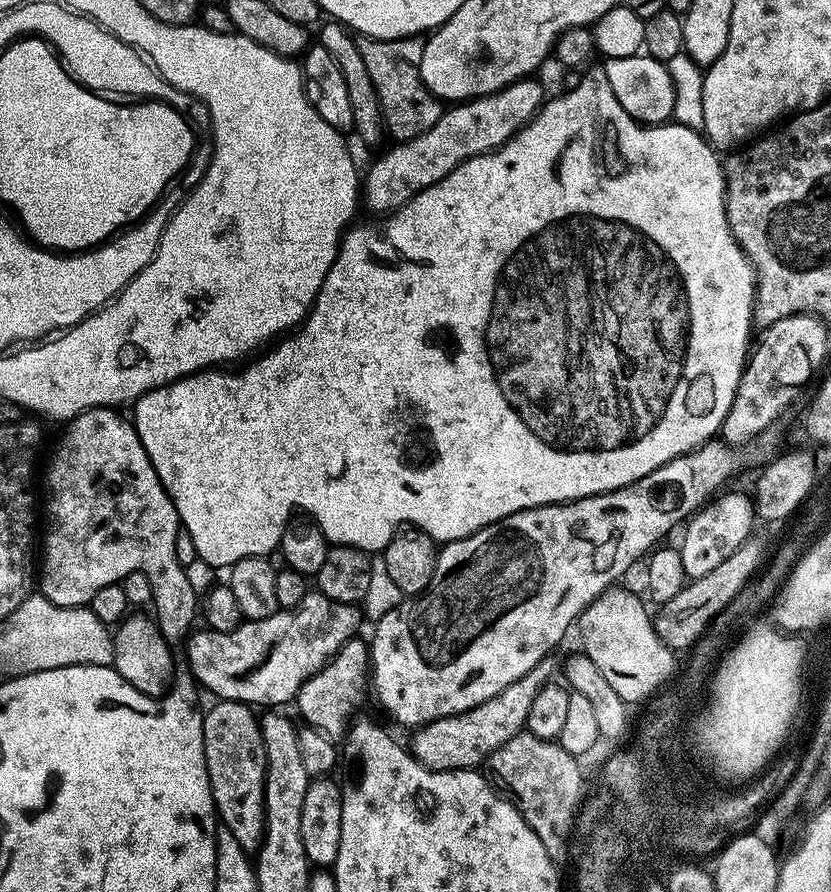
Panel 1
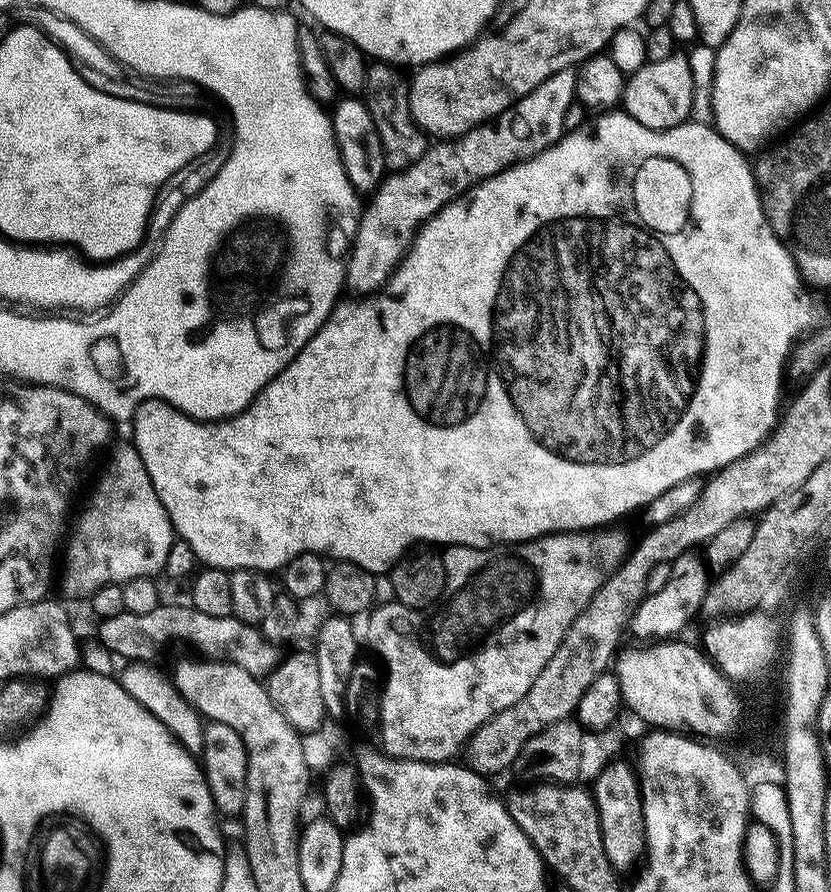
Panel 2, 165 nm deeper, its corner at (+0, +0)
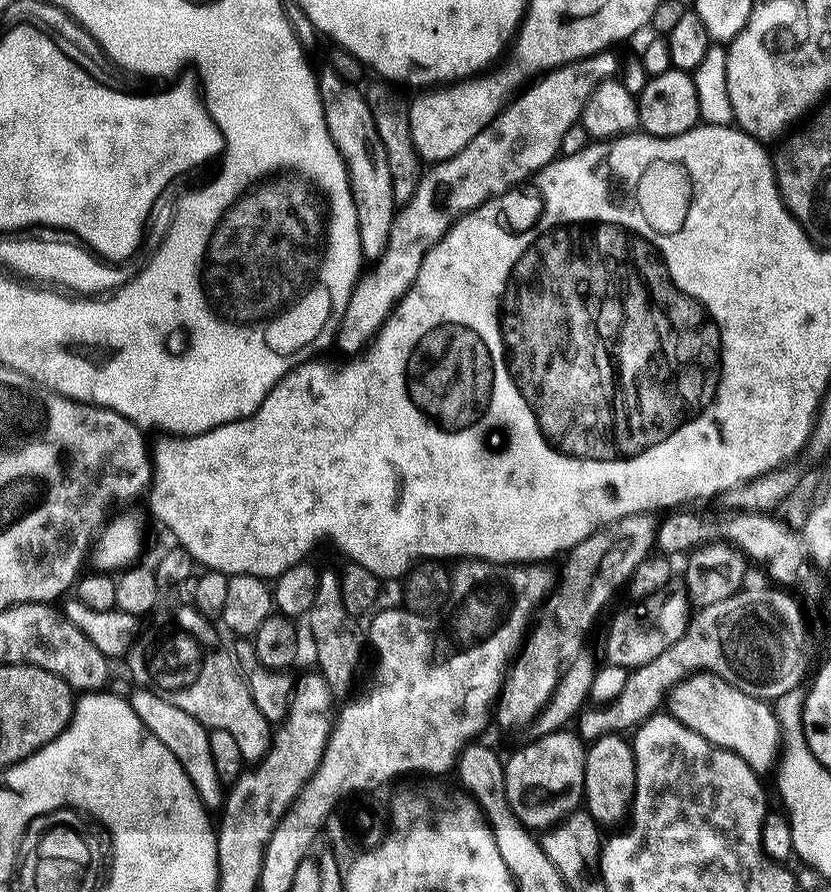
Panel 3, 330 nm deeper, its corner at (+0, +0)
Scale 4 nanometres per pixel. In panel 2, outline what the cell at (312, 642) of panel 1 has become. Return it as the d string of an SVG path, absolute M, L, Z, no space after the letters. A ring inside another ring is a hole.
M164 602L159 608L150 610L150 614L130 614L123 611L100 620L99 643L105 646L113 657L124 662L151 661L152 655L163 644L168 644L171 640L185 640L200 651L197 653L201 657L237 664L257 678L267 677L268 673L276 668L278 656L272 653L275 652L274 645L262 635L259 627L242 622L233 615L226 618L210 618L210 614L202 614L202 610L184 604Z

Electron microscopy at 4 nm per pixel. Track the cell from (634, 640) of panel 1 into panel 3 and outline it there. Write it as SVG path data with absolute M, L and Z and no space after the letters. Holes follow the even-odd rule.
M693 672L672 689L666 708L670 715L690 730L702 734L711 744L738 754L757 774L771 773L782 756L780 724L773 705L730 686L713 672Z

